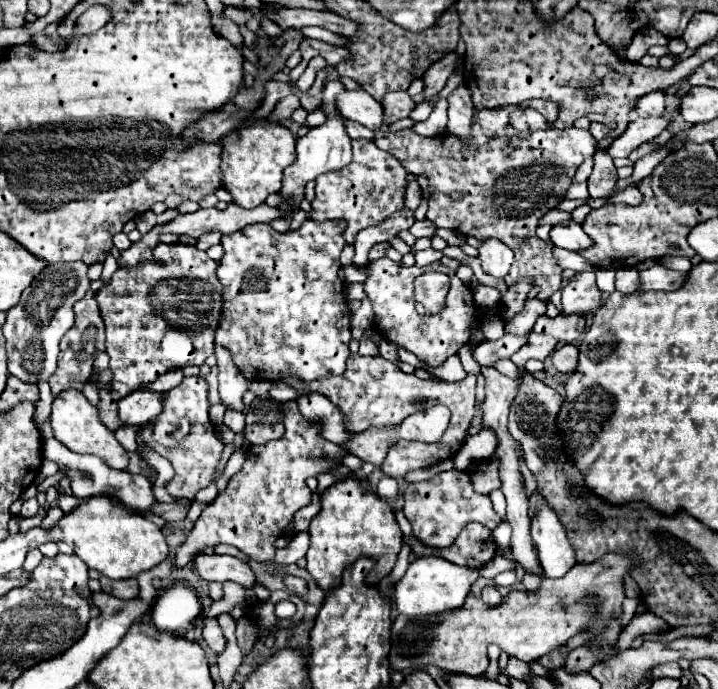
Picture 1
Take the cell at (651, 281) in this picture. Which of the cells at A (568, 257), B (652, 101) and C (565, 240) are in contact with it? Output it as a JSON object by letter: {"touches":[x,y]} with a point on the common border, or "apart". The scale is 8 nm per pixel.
{"A":"apart","B":"apart","C":"apart"}

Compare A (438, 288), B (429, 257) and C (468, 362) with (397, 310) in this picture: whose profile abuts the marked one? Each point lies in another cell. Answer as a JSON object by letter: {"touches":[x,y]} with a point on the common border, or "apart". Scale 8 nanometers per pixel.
{"A":{"touches":[445,295]},"B":{"touches":[428,264]},"C":{"touches":[462,345]}}

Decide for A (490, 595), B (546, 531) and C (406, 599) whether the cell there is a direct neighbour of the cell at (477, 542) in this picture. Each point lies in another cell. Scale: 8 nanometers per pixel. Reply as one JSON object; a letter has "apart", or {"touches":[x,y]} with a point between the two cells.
{"A":"apart","B":"apart","C":{"touches":[449,561]}}

